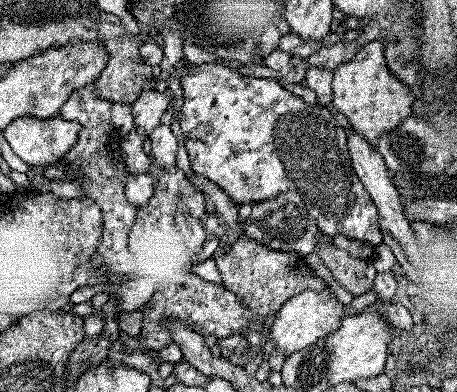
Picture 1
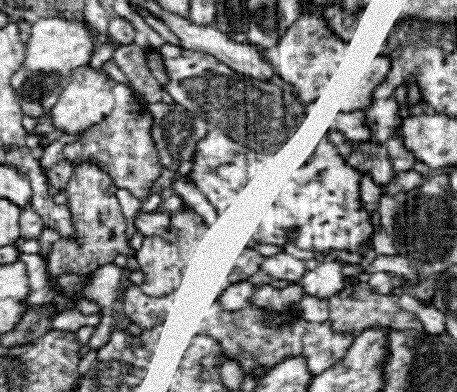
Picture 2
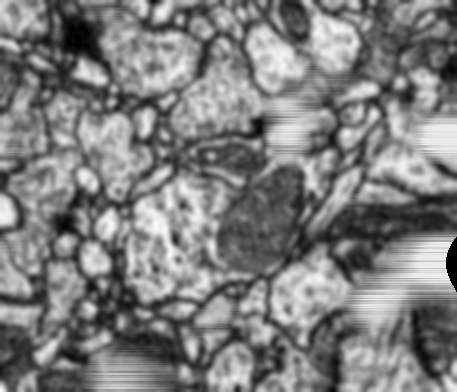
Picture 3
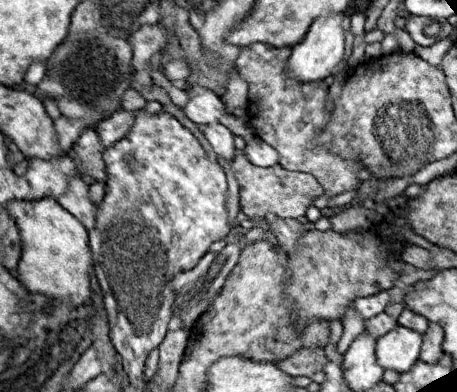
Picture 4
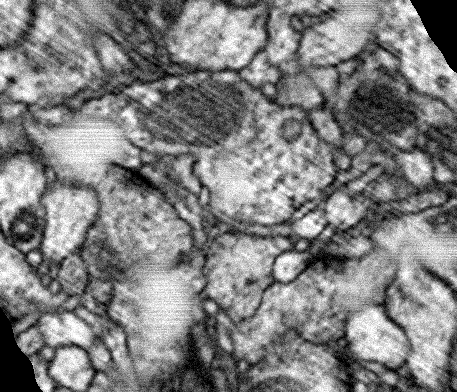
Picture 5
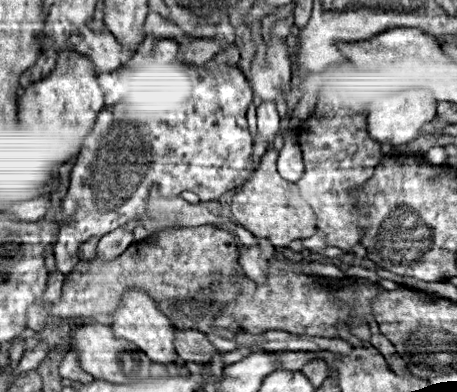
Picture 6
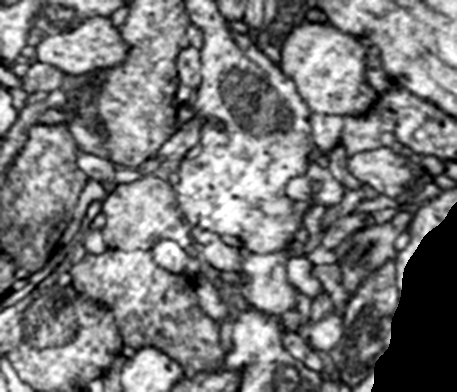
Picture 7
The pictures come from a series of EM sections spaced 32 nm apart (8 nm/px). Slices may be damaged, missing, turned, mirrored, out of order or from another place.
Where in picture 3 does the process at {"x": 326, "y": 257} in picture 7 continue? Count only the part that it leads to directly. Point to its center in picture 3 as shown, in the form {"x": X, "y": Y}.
{"x": 144, "y": 314}

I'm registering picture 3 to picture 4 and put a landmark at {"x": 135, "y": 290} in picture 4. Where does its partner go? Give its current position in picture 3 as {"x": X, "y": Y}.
{"x": 273, "y": 210}

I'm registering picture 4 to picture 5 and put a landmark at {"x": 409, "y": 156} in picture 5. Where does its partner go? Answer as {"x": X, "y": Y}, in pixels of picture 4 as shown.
{"x": 137, "y": 46}

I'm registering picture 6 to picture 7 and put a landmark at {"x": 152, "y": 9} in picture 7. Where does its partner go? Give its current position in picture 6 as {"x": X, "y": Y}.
{"x": 88, "y": 299}

